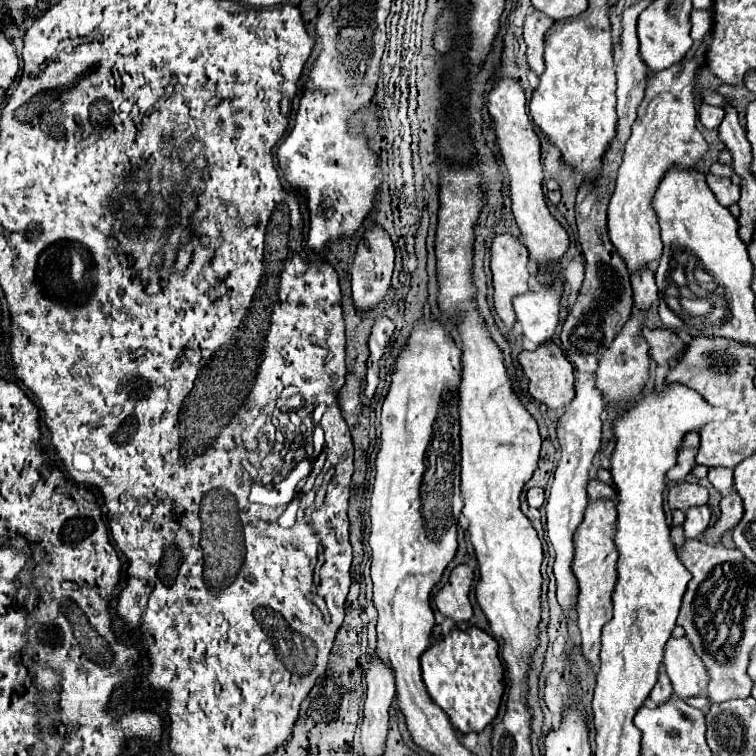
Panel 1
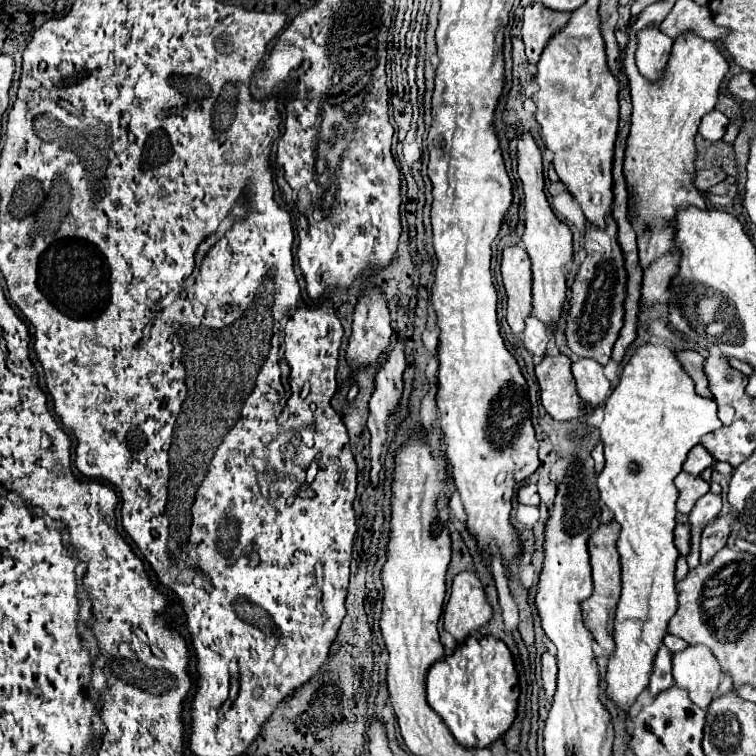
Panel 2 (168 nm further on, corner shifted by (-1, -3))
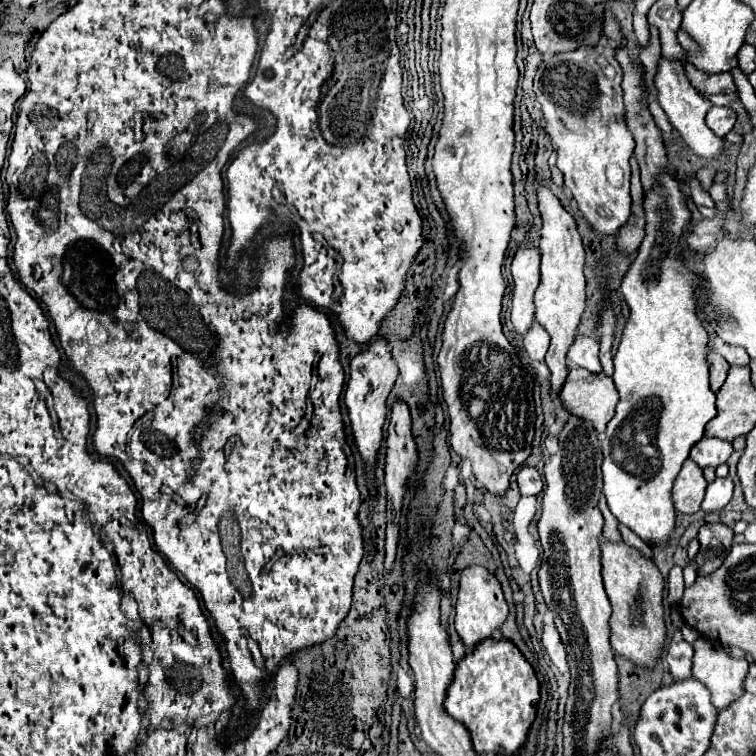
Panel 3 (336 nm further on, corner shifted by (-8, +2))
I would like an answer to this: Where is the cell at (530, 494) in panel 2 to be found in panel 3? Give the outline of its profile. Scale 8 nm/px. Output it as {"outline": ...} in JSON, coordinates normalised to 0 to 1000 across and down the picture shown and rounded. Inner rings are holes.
{"outline":[[[690,616],[685,622],[685,643],[690,656],[709,656],[717,651],[717,630],[709,619],[704,616]]]}

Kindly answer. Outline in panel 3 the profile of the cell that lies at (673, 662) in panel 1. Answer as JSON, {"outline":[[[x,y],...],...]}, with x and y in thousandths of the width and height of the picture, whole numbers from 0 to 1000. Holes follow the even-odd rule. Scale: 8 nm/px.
{"outline":[[[923,844],[918,849],[918,860],[918,897],[937,907],[942,931],[950,939],[963,937],[984,918],[984,897],[992,878],[987,870],[963,868],[955,852],[937,844]]]}

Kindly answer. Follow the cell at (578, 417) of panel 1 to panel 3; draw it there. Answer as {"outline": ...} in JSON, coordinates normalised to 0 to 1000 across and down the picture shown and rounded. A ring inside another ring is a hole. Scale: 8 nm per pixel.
{"outline":[[[765,442],[751,463],[751,479],[754,484],[775,487],[780,492],[796,492],[796,484],[791,479],[791,452],[780,444]]]}

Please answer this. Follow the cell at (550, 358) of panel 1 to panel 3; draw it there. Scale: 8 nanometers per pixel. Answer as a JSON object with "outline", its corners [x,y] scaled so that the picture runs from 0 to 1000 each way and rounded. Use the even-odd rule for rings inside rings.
{"outline":[[[757,487],[751,492],[741,526],[749,542],[757,542],[757,548],[767,553],[778,553],[791,571],[799,571],[817,534],[810,500],[799,492],[783,495],[772,487]]]}

